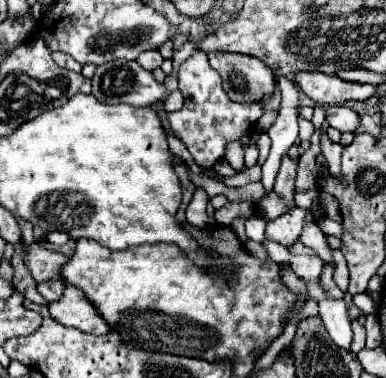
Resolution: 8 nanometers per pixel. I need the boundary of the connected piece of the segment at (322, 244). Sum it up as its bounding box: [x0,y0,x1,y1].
[299,222,333,264]

